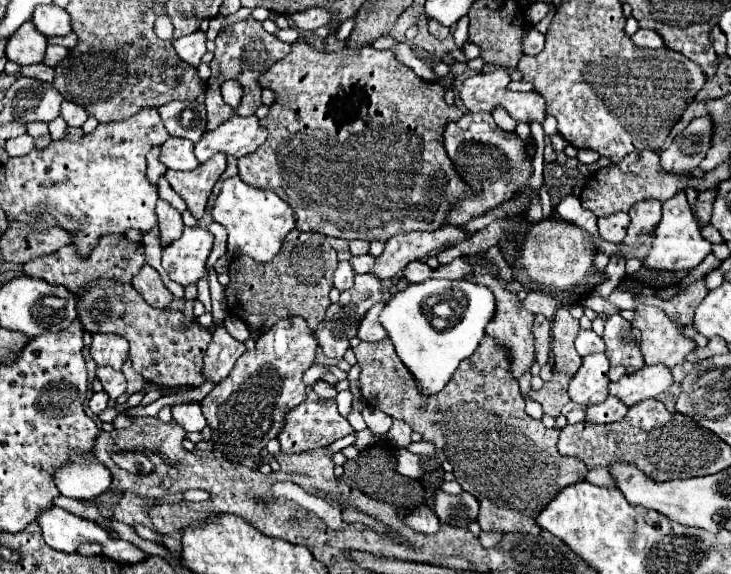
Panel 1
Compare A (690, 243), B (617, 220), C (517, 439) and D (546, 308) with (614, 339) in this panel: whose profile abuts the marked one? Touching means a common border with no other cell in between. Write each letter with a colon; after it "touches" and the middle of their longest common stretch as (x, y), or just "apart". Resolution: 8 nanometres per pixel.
A: apart
B: apart
C: apart
D: apart

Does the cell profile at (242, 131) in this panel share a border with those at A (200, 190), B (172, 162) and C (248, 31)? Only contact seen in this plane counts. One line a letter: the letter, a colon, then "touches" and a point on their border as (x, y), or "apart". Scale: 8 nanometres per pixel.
A: touches (214, 155)
B: touches (193, 154)
C: touches (229, 118)

